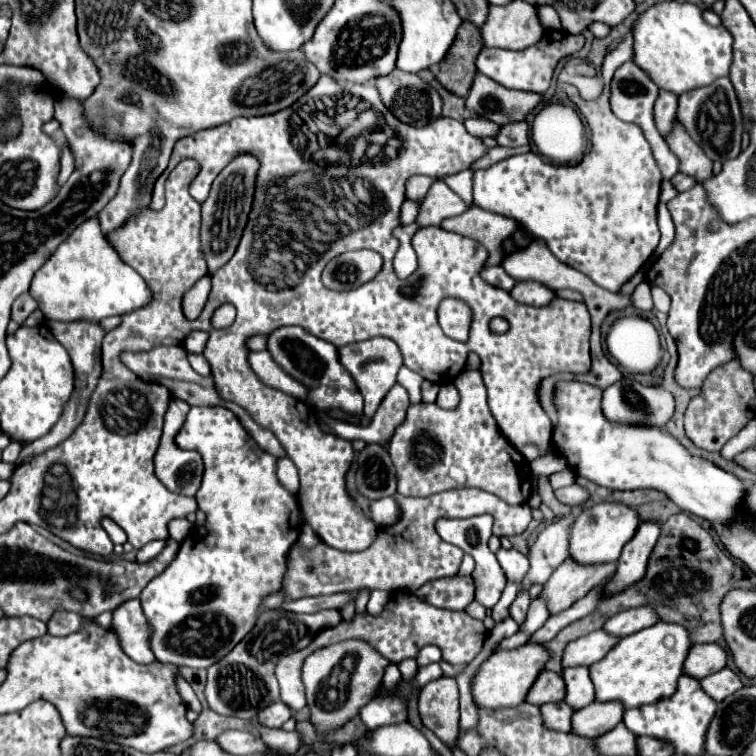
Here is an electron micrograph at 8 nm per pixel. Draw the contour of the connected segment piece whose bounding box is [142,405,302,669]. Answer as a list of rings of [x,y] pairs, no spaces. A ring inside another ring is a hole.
[[[220,405],[190,407],[186,423],[176,435],[176,445],[194,449],[204,459],[206,469],[196,501],[198,509],[206,513],[206,523],[190,531],[174,561],[144,587],[142,609],[150,627],[150,645],[160,663],[208,669],[252,631],[262,597],[280,589],[286,571],[286,555],[298,539],[302,523],[300,511],[296,509],[296,495],[286,491],[276,477],[276,457],[254,443],[232,411]]]

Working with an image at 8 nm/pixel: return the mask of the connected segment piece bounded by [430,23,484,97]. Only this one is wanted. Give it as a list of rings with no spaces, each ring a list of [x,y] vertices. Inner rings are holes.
[[[462,23],[456,35],[456,43],[452,43],[452,51],[444,57],[444,63],[438,63],[430,71],[434,77],[454,95],[464,97],[472,85],[476,67],[476,55],[484,47],[480,29],[472,23]]]

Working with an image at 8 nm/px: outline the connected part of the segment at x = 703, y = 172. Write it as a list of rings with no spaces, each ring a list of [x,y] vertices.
[[[674,119],[672,131],[664,135],[670,151],[680,159],[680,171],[696,177],[696,181],[704,181],[712,175],[712,159],[708,159],[702,147],[680,127],[680,121]]]

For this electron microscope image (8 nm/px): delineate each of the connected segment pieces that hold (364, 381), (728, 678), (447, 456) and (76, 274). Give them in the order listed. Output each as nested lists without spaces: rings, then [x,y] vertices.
[[[368,339],[368,341],[358,341],[352,345],[340,347],[338,355],[340,355],[340,363],[352,375],[356,387],[364,397],[364,415],[372,417],[380,405],[380,399],[396,383],[396,373],[402,365],[402,355],[398,345],[392,339]]]
[[[724,667],[724,669],[720,669],[720,671],[716,671],[716,673],[708,675],[708,677],[704,677],[704,679],[700,681],[700,685],[704,687],[704,691],[706,691],[716,703],[724,701],[728,695],[736,693],[738,689],[742,689],[740,677],[738,677],[730,667]]]
[[[464,369],[456,377],[460,403],[456,409],[440,409],[436,403],[416,403],[408,407],[404,423],[390,441],[390,457],[396,467],[398,493],[404,497],[428,497],[458,487],[448,475],[452,465],[466,471],[466,487],[480,487],[508,505],[524,505],[532,493],[530,463],[504,439],[498,423],[486,405],[486,387],[480,371]]]
[[[88,219],[72,231],[72,235],[60,243],[50,259],[36,271],[30,287],[32,299],[48,321],[74,321],[74,319],[104,319],[110,315],[122,315],[144,307],[150,301],[150,289],[144,279],[108,245],[102,231],[98,231],[98,219]]]

